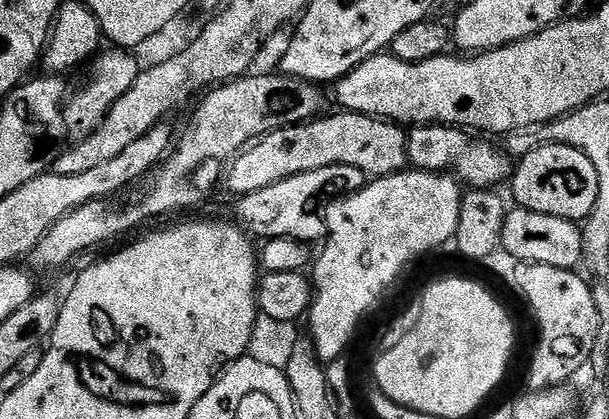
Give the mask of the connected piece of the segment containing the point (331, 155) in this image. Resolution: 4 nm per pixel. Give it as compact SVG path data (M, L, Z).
M337 112L331 117L319 115L313 121L274 129L265 137L259 137L229 162L230 170L227 173L225 170L224 185L226 181L234 195L241 195L272 187L272 183L280 183L308 171L320 171L320 167L356 167L370 179L401 173L407 168L408 133L403 126L369 117L367 113Z

